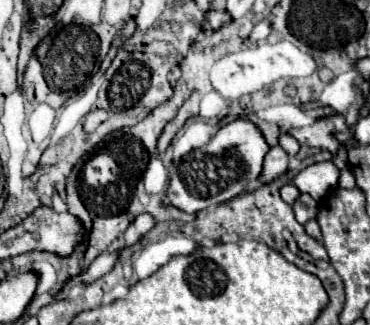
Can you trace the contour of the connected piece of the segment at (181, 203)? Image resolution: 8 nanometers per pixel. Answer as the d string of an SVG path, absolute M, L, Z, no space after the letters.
M238 117L226 123L222 129L218 129L208 145L194 149L174 163L172 181L168 187L170 203L186 213L198 213L202 209L232 201L258 183L268 149L270 147L260 127L250 119Z

